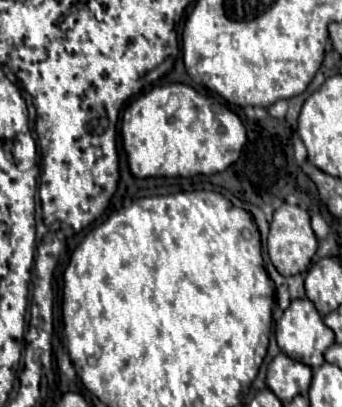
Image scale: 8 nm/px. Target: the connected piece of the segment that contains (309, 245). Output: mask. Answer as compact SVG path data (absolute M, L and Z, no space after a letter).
M284 203L274 211L274 219L270 223L270 235L268 235L268 257L280 275L286 277L286 275L304 273L310 267L310 261L316 251L314 243L318 247L318 239L310 227L310 215L306 209Z

